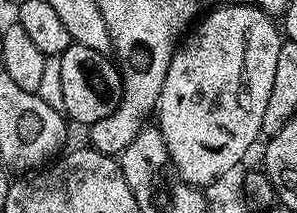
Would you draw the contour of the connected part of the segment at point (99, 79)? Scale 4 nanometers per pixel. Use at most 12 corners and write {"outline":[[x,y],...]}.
{"outline":[[74,43],[59,58],[62,112],[82,127],[109,119],[123,75]]}

